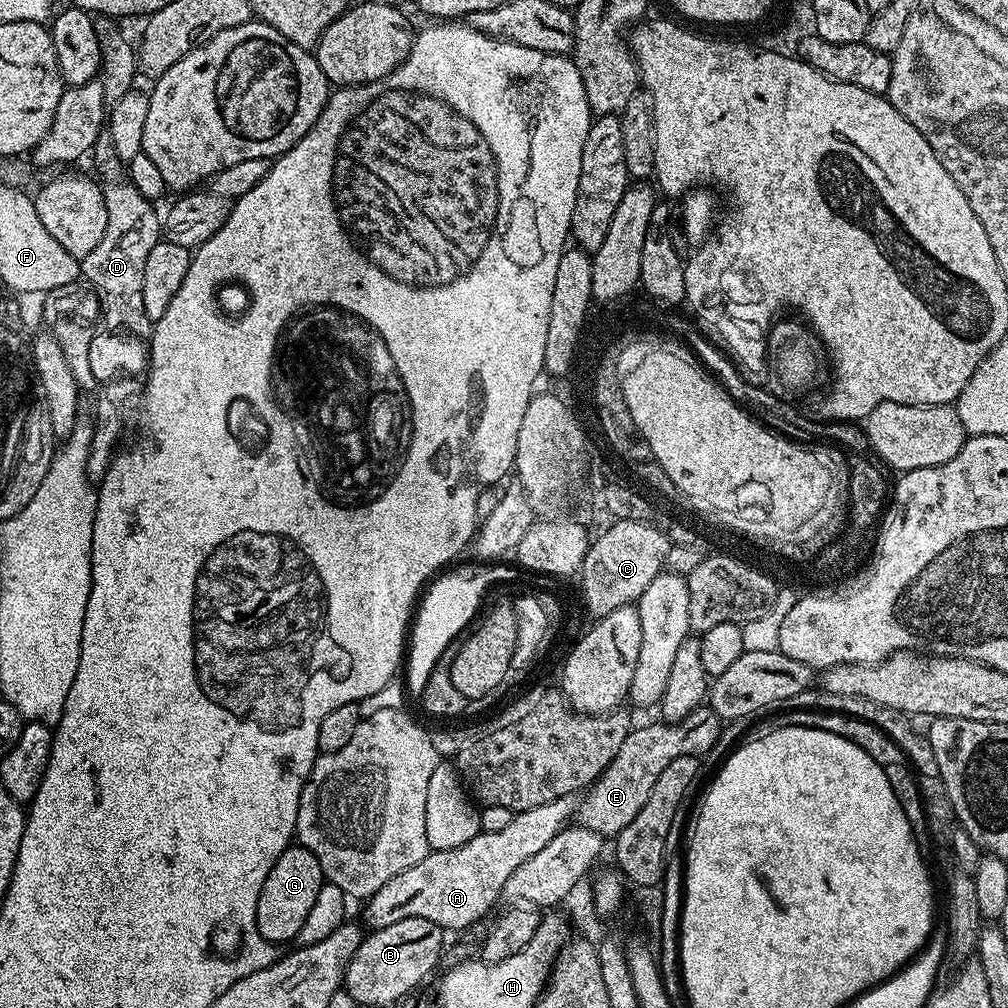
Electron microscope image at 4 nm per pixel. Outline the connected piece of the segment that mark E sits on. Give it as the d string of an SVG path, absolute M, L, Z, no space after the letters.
M711 706L695 708L685 720L676 724L655 723L645 728L633 727L610 766L583 793L584 800L582 796L575 814L579 827L594 830L605 838L615 838L619 832L626 830L626 826L630 826L630 822L634 822L638 810L646 806L646 798L650 798L650 790L654 790L658 774L662 774L662 770L666 770L666 766L679 756L711 753L722 727L720 716Z

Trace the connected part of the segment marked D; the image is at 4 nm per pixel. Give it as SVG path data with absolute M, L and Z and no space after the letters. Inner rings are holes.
M106 132L100 134L92 151L92 159L98 163L102 191L104 193L104 205L107 210L106 230L103 232L103 240L98 246L84 256L81 261L81 273L87 283L90 283L100 298L100 307L103 323L110 328L123 328L137 335L147 335L152 328L152 321L145 316L145 308L142 306L142 278L144 277L146 258L162 236L162 220L159 213L155 212L155 205L145 199L140 191L126 179L126 174L117 152L113 148L113 140Z

